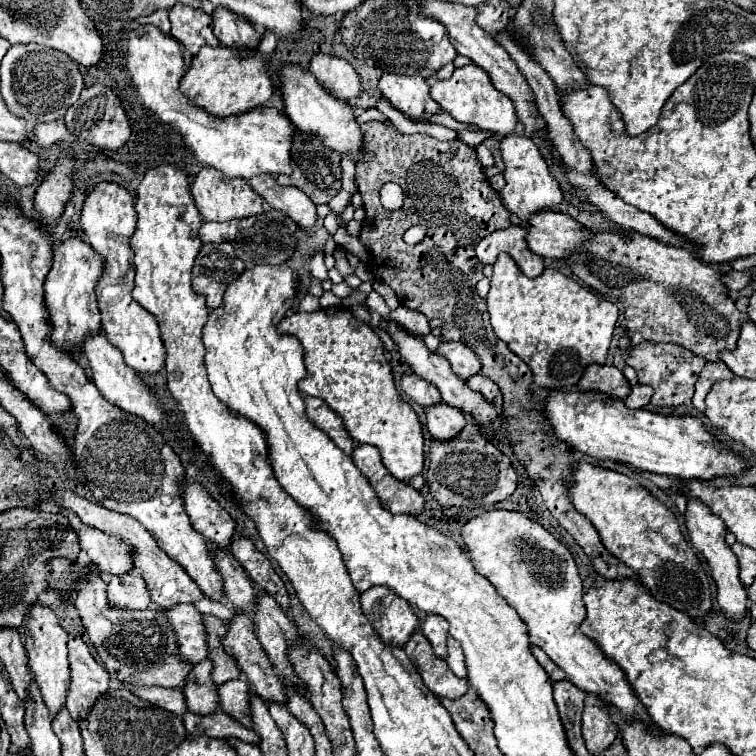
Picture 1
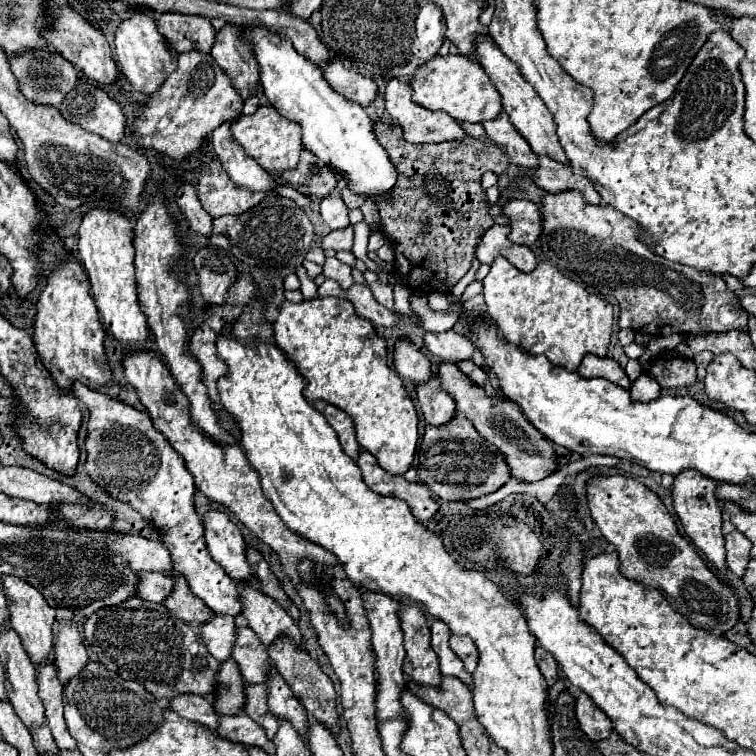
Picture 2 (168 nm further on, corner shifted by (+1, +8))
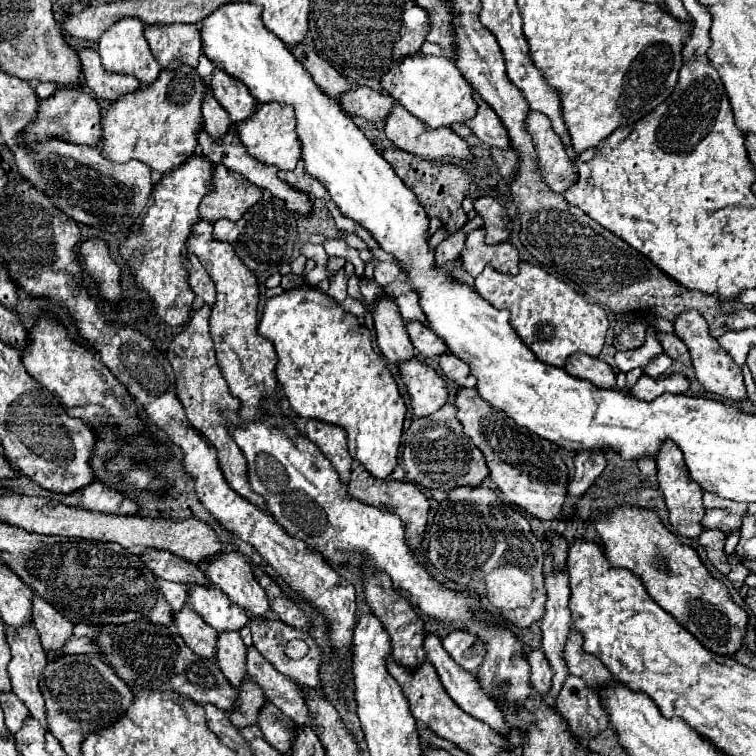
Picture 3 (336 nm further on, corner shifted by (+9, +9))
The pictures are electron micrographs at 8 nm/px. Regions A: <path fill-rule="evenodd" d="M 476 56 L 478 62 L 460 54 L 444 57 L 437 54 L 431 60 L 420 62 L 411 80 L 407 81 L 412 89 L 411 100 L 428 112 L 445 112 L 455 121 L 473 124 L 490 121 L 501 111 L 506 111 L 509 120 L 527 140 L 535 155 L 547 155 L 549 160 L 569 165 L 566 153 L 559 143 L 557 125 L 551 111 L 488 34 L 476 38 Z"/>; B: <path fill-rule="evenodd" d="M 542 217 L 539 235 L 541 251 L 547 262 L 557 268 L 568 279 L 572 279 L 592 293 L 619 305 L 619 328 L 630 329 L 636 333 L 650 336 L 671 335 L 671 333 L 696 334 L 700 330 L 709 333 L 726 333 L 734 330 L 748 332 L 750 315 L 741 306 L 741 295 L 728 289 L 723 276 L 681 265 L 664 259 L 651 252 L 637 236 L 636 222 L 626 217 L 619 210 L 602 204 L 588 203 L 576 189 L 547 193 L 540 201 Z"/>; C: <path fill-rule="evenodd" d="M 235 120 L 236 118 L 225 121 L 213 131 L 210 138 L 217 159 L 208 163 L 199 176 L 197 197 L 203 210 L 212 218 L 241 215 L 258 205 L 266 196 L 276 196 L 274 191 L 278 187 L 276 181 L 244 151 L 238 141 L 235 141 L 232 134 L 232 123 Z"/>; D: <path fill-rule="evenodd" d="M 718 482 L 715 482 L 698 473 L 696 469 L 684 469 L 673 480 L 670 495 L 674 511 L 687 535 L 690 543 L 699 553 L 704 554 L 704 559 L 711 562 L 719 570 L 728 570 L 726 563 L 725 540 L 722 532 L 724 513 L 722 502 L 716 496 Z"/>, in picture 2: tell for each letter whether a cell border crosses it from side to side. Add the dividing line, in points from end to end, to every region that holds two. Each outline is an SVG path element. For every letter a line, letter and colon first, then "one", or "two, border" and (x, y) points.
A: two, border (478, 61), (500, 95), (502, 110)
B: one
C: two, border (217, 158), (224, 171), (237, 184), (248, 189), (261, 191), (265, 196)
D: one

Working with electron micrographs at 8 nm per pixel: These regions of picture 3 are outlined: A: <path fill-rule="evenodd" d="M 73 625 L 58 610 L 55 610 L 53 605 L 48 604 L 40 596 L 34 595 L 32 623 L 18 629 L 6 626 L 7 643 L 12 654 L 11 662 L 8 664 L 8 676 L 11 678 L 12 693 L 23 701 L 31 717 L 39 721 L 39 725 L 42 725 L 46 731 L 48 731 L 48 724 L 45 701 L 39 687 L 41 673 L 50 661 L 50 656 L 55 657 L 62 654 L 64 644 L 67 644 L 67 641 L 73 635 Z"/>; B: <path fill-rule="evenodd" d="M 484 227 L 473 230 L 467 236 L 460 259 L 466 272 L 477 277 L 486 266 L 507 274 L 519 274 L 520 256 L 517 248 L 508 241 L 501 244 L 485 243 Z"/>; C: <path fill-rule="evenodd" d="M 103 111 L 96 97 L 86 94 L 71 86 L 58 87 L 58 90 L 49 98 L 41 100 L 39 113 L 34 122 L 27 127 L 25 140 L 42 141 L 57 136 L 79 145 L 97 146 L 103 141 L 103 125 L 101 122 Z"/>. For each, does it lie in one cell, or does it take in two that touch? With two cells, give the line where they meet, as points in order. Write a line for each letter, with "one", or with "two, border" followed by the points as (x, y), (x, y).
A: two, border (31, 624), (38, 634), (40, 644), (49, 656)
B: one
C: one

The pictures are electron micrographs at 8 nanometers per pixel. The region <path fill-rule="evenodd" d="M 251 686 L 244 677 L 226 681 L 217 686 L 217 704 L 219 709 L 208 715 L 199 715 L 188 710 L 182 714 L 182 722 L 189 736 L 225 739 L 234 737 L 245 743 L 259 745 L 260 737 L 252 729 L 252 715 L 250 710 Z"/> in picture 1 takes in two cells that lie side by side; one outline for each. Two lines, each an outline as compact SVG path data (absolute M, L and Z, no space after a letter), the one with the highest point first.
M244 677L226 681L217 686L219 709L239 721L244 727L252 729L250 694L251 686Z
M221 709L208 715L199 715L188 710L182 714L182 722L189 736L225 739L234 737L245 743L259 745L260 737L253 729L244 727Z

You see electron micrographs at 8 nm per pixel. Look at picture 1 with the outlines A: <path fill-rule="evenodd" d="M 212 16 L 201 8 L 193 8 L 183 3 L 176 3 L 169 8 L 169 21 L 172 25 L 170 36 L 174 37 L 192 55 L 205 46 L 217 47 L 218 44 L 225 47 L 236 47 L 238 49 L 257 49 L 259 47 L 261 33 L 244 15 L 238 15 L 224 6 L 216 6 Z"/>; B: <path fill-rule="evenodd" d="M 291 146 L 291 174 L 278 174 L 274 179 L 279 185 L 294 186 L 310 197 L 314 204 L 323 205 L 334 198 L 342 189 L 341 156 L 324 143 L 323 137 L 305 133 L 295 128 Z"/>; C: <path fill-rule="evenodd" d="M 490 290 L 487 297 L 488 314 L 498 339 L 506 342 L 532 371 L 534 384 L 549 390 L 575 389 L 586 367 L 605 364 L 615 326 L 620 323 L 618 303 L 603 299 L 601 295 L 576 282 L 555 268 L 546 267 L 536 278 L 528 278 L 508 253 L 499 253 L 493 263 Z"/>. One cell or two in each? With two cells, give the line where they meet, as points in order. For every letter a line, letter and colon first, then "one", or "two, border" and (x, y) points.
A: two, border (211, 16), (212, 32), (220, 43)
B: one
C: one

